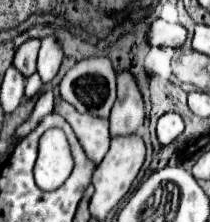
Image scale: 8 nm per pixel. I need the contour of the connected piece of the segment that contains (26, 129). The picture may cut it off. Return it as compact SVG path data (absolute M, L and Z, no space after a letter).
M47 90L47 92L43 92L39 98L37 98L37 102L35 102L35 110L33 110L33 114L31 114L31 118L25 122L25 124L21 124L19 128L17 128L17 132L19 132L19 140L21 138L25 138L37 124L39 124L39 120L43 118L43 116L47 116L47 114L51 114L51 110L53 110L53 90Z

